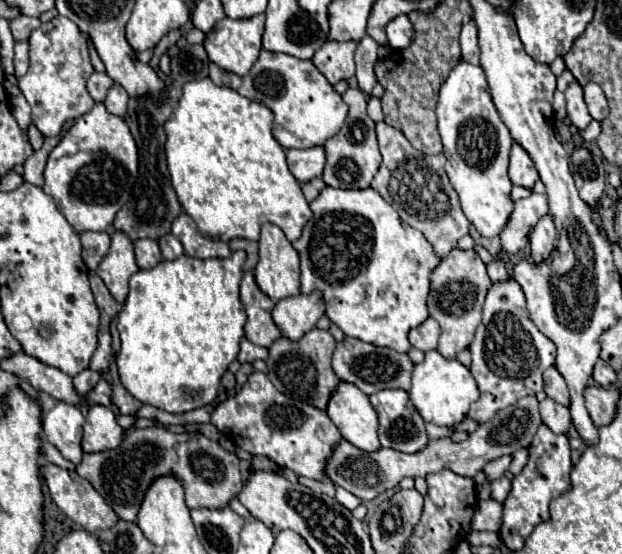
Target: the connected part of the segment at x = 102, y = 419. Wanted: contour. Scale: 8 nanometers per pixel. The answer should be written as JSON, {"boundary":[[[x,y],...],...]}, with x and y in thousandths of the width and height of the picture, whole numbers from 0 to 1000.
{"boundary":[[[146,731],[133,767],[133,814],[172,814],[185,810],[198,792],[198,771],[188,764],[178,735]]]}

